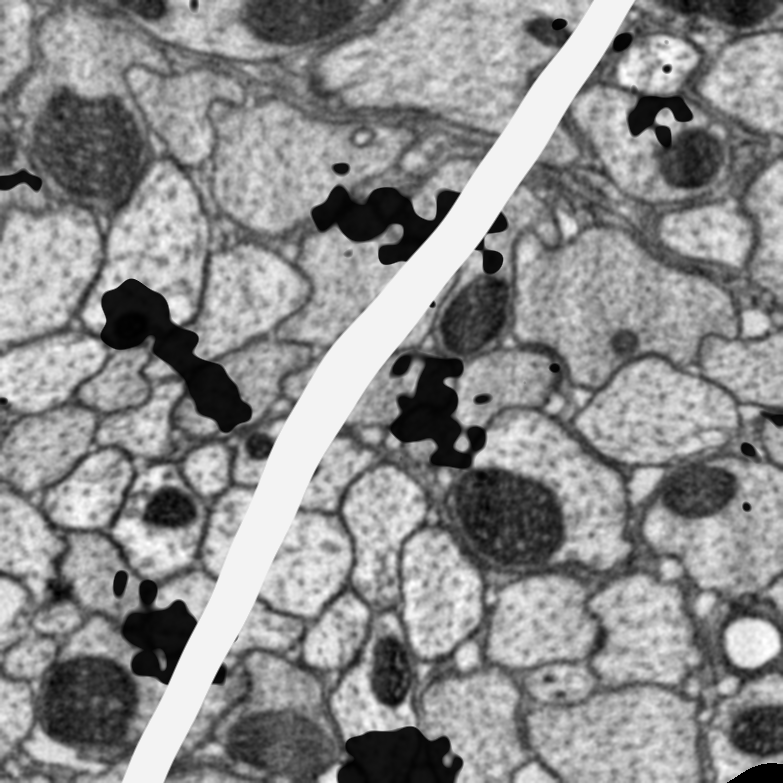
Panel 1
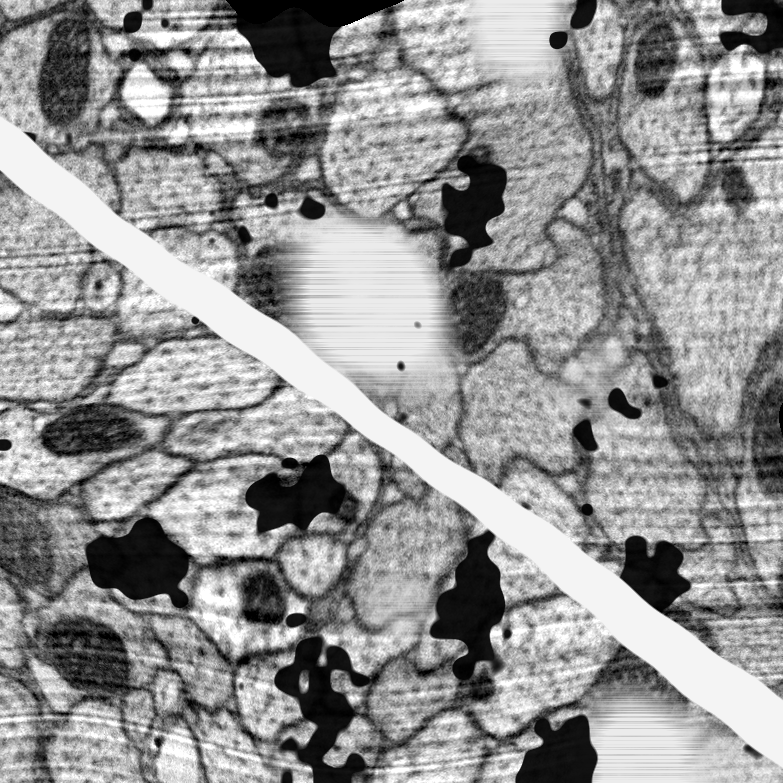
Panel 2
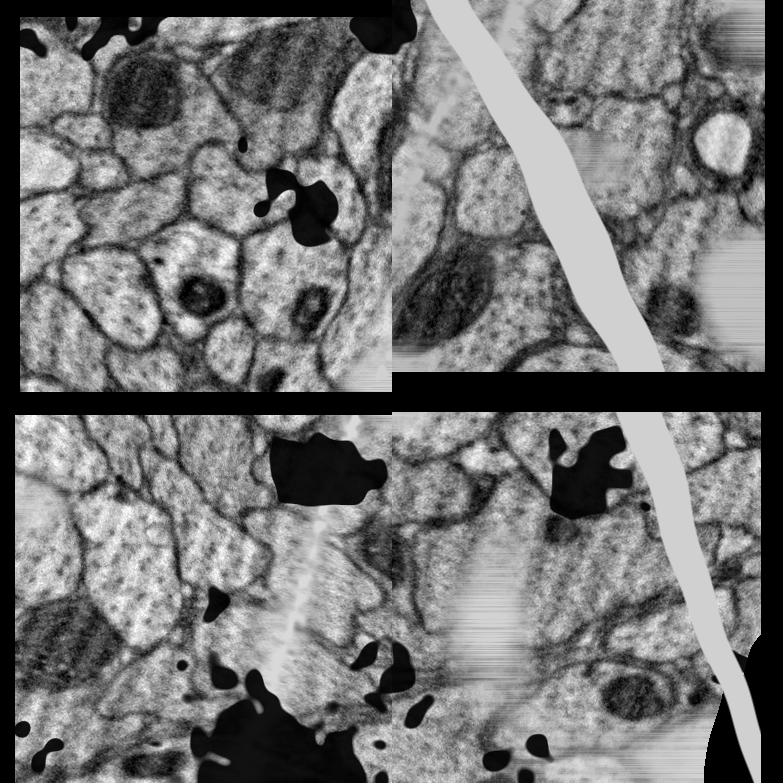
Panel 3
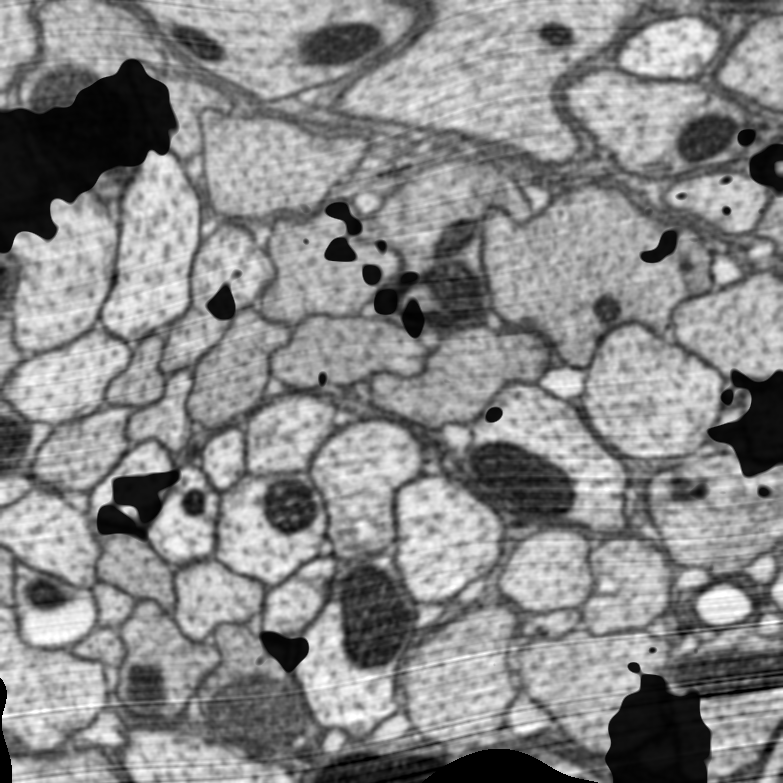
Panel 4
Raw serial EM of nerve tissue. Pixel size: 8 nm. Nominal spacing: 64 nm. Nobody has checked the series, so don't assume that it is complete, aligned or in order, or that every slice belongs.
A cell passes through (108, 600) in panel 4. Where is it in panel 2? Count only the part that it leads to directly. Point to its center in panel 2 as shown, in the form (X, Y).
(167, 692)

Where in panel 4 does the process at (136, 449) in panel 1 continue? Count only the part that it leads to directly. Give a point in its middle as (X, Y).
(168, 419)

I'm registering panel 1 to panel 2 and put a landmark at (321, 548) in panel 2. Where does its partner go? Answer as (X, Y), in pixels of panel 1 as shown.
(219, 459)

